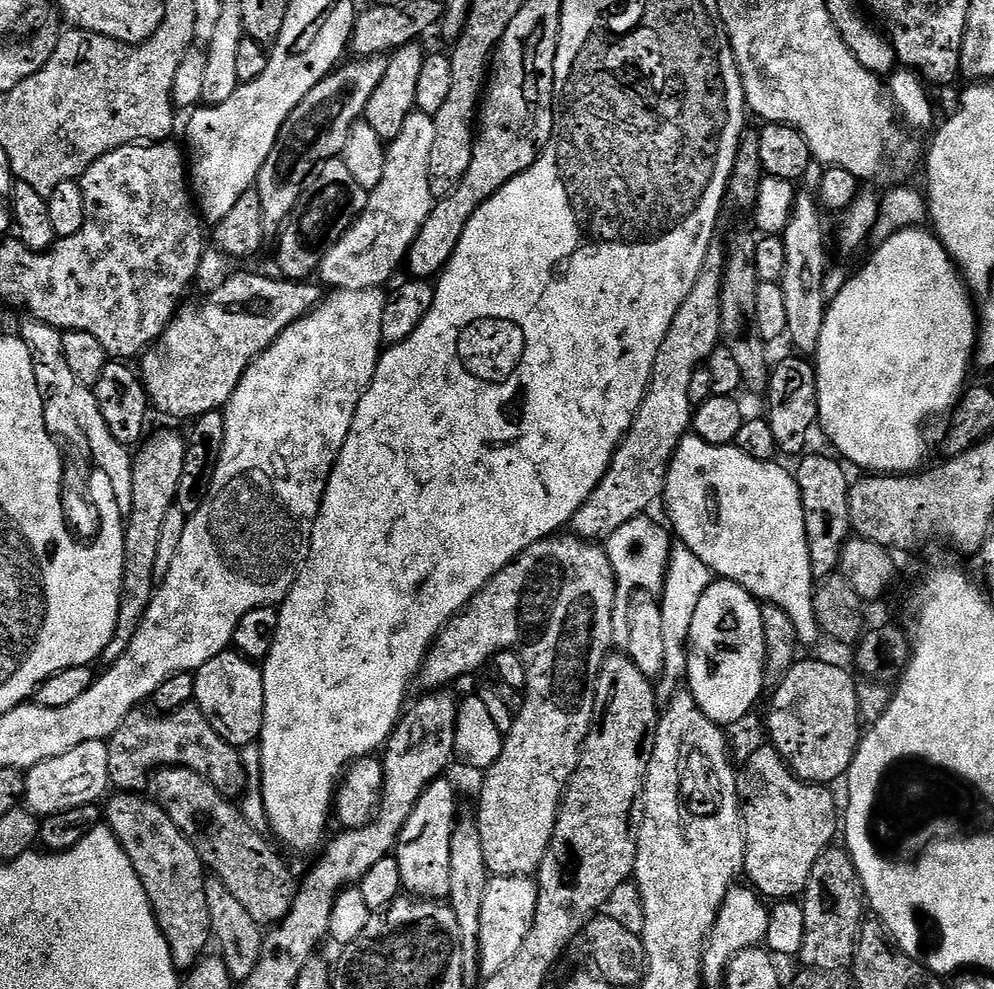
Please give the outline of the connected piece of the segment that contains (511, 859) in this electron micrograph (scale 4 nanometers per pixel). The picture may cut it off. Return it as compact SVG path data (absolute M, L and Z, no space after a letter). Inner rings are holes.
M557 534L547 536L545 540L534 542L518 558L514 558L490 582L485 588L480 589L468 605L448 621L437 635L427 654L424 655L424 664L417 672L415 683L424 687L425 693L447 689L448 684L455 682L459 676L468 676L471 672L476 672L484 663L491 661L499 652L516 652L526 666L526 682L528 687L524 689L524 705L522 710L512 721L512 729L506 733L504 738L504 753L494 762L492 767L487 769L484 785L480 788L480 812L475 813L478 834L482 838L482 854L486 858L486 866L492 876L527 876L539 873L540 863L546 854L546 850L552 841L556 819L560 813L560 803L564 800L564 792L568 789L568 784L572 776L576 773L576 767L580 761L580 752L584 748L584 740L588 737L588 731L592 728L592 722L596 718L596 683L600 677L600 671L604 665L604 660L613 651L612 631L616 628L616 600L618 593L616 590L616 572L612 568L612 563L607 551L599 543L591 540L582 540L575 534Z

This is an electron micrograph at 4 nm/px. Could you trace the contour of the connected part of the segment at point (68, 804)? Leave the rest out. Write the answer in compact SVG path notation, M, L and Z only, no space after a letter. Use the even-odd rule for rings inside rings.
M105 741L82 742L58 758L50 758L27 769L24 781L24 800L37 817L62 814L62 810L74 810L74 806L96 804L104 791L109 791L108 745Z

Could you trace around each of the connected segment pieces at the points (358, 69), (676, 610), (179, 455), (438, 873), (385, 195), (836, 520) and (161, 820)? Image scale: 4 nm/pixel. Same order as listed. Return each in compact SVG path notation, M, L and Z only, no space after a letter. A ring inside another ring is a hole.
M383 56L350 60L341 63L336 71L318 82L318 86L314 86L314 90L310 90L302 102L298 102L290 118L286 118L278 134L278 142L274 142L274 150L270 150L270 158L266 158L258 174L254 191L258 198L262 198L265 233L279 233L298 202L300 189L325 160L335 160L343 153L350 130L361 123L366 102L370 102L370 94L374 94L378 82L382 82L386 74L388 62Z
M681 544L673 547L671 562L668 564L667 580L660 594L666 657L663 663L664 672L655 685L655 689L657 707L662 710L668 708L669 703L687 679L688 647L691 641L694 613L713 580L711 569L689 548Z
M174 432L168 436L168 440L160 440L160 444L152 448L152 456L144 456L144 480L148 480L148 468L164 468L164 472L172 472L172 468L176 468L176 476L172 476L172 480L164 480L164 484L144 484L144 488L140 488L140 472L134 472L134 502L131 514L126 517L124 530L124 577L120 591L118 622L114 638L110 638L102 657L105 665L118 662L118 658L126 654L130 642L134 642L134 634L138 634L138 626L142 626L142 618L146 618L146 610L152 597L156 595L158 585L154 578L154 564L157 561L158 542L161 541L166 512L176 502L185 447L185 437ZM156 460L160 460L160 464L156 464Z
M441 778L430 782L426 790L422 790L422 798L414 806L410 818L406 818L406 826L396 840L394 855L398 862L398 870L402 873L403 891L417 898L431 898L443 901L450 894L450 838L456 829L458 811L456 812L456 788Z
M417 110L406 118L402 134L387 145L386 170L382 170L382 182L369 191L366 210L322 258L318 276L329 289L379 288L387 285L387 280L407 261L414 238L432 213L430 154L434 150L435 129L435 119Z
M805 455L799 461L801 464L794 468L794 475L802 498L802 510L806 518L812 575L817 581L823 582L839 569L840 555L844 549L844 544L853 531L850 498L848 497L850 477L848 478L847 474L844 473L845 465L835 455L832 455L833 457L807 456Z
M117 791L116 797L105 807L102 812L107 827L112 829L116 840L126 850L138 878L148 895L148 901L152 907L152 913L156 916L158 926L170 946L172 962L180 970L191 970L196 967L198 961L205 955L204 947L208 940L213 939L212 923L210 922L210 910L206 910L206 869L204 863L198 858L198 850L184 837L184 832L174 826L170 814L166 814L163 806L156 803L155 799L139 792Z

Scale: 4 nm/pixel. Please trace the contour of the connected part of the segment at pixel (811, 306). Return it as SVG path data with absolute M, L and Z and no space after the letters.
M804 190L797 195L796 205L792 211L790 222L782 234L784 245L786 246L786 270L782 287L786 298L786 318L788 322L787 339L792 339L792 344L797 353L805 357L815 357L818 350L818 342L822 338L822 326L824 325L824 314L828 311L829 301L824 300L824 288L826 289L826 277L830 271L828 265L828 252L824 249L824 224L820 221L822 215L821 205L817 197L811 191Z

